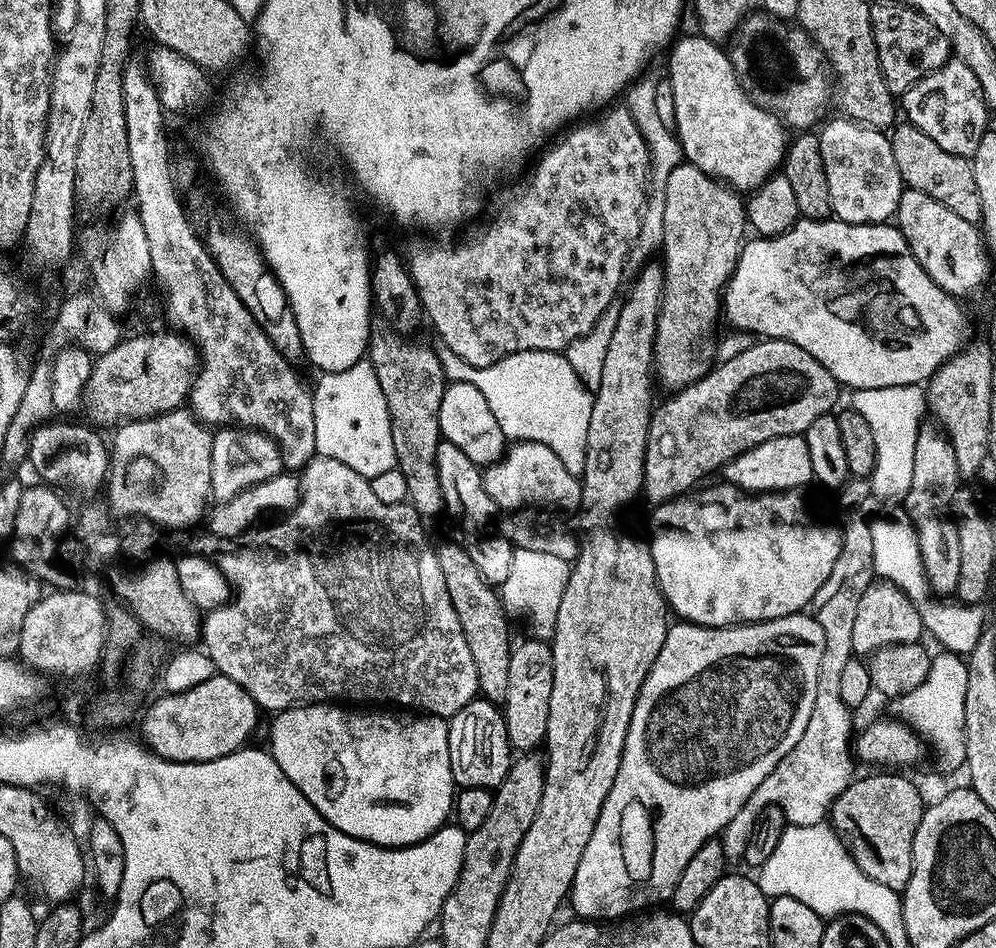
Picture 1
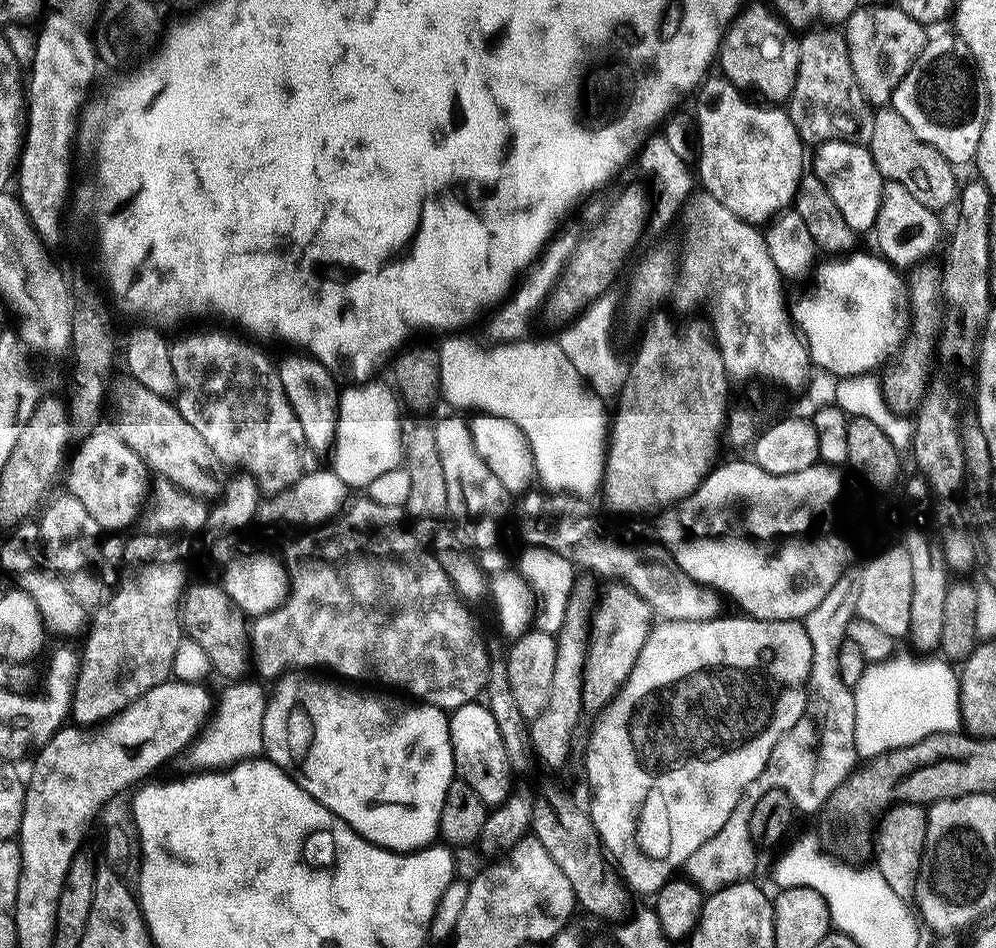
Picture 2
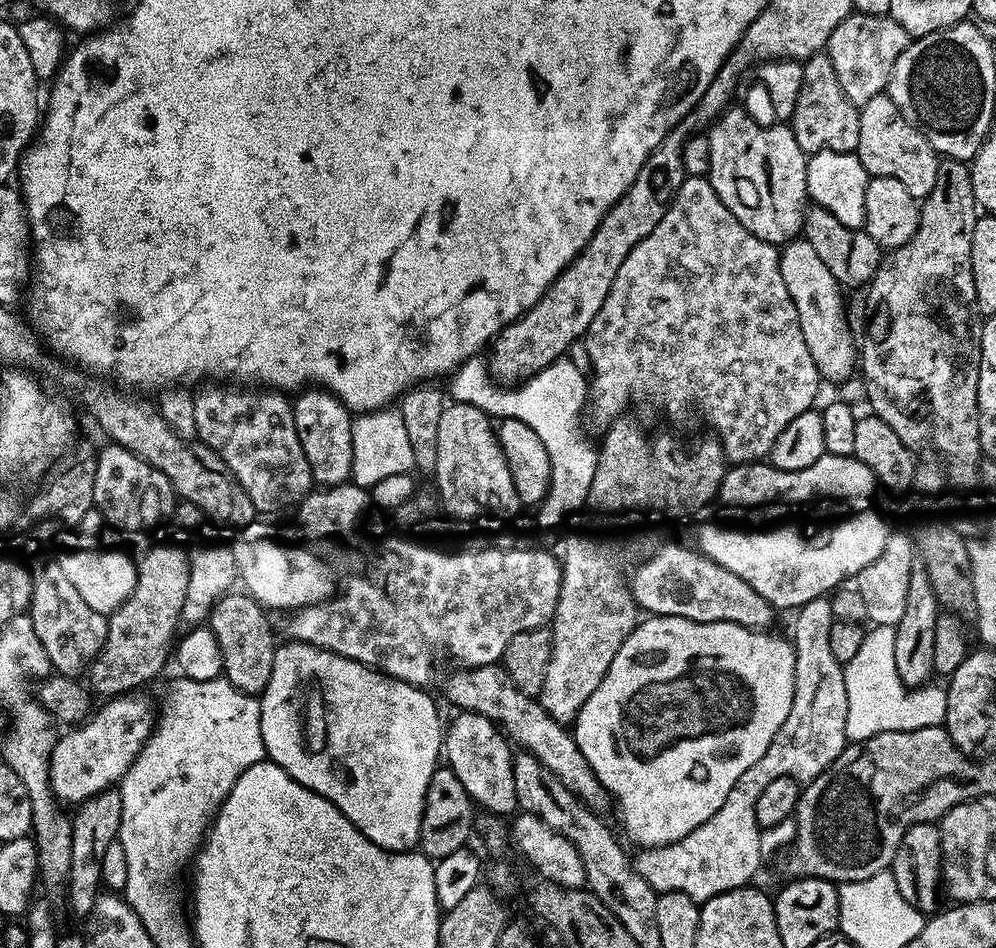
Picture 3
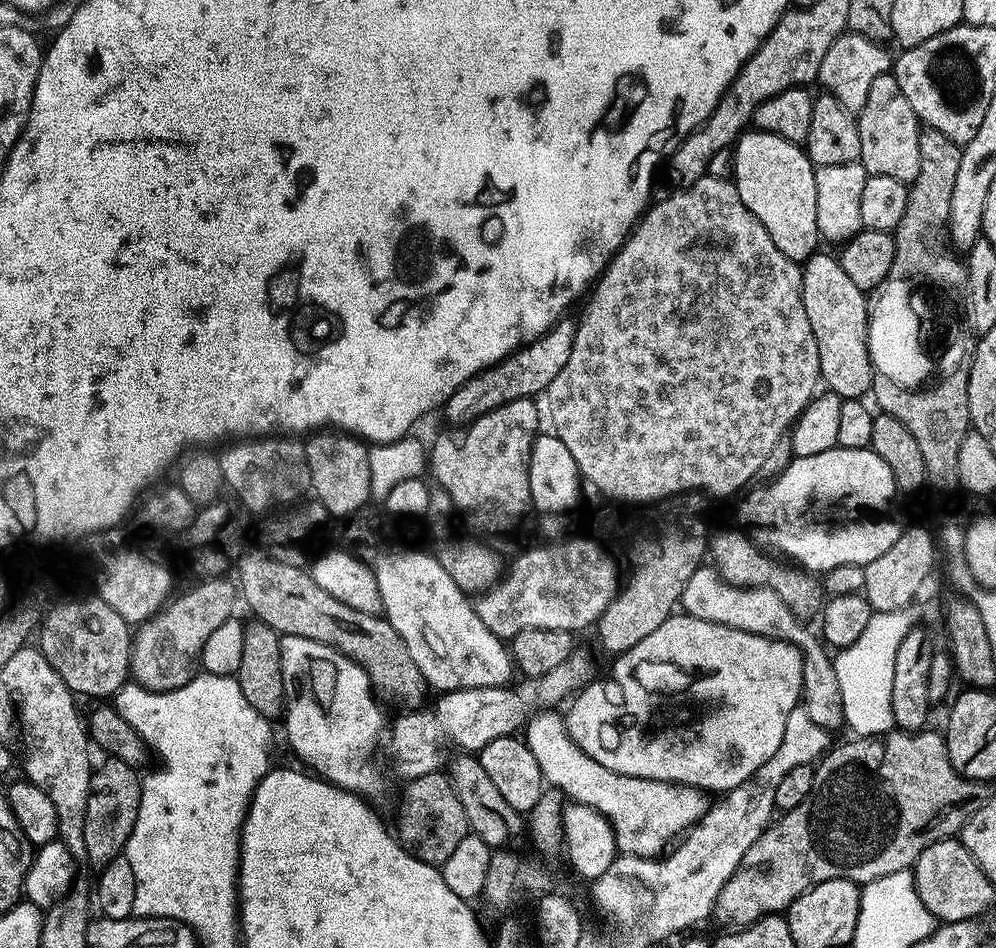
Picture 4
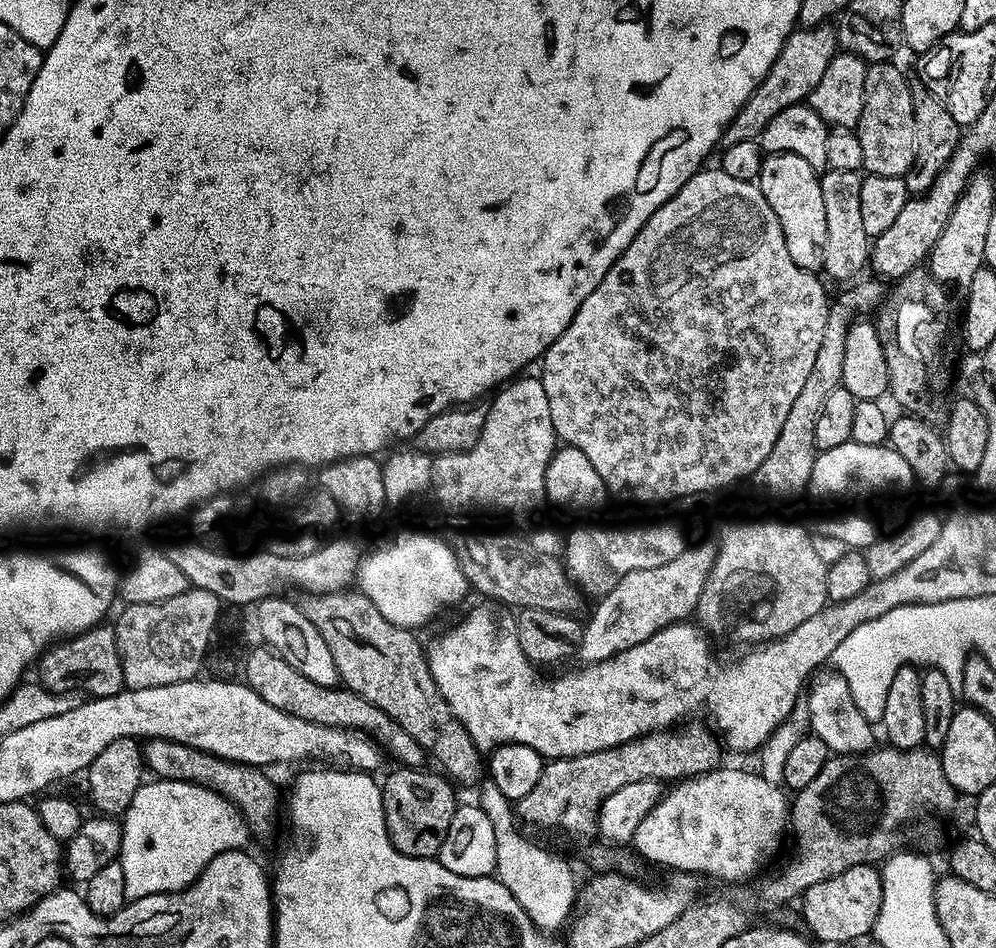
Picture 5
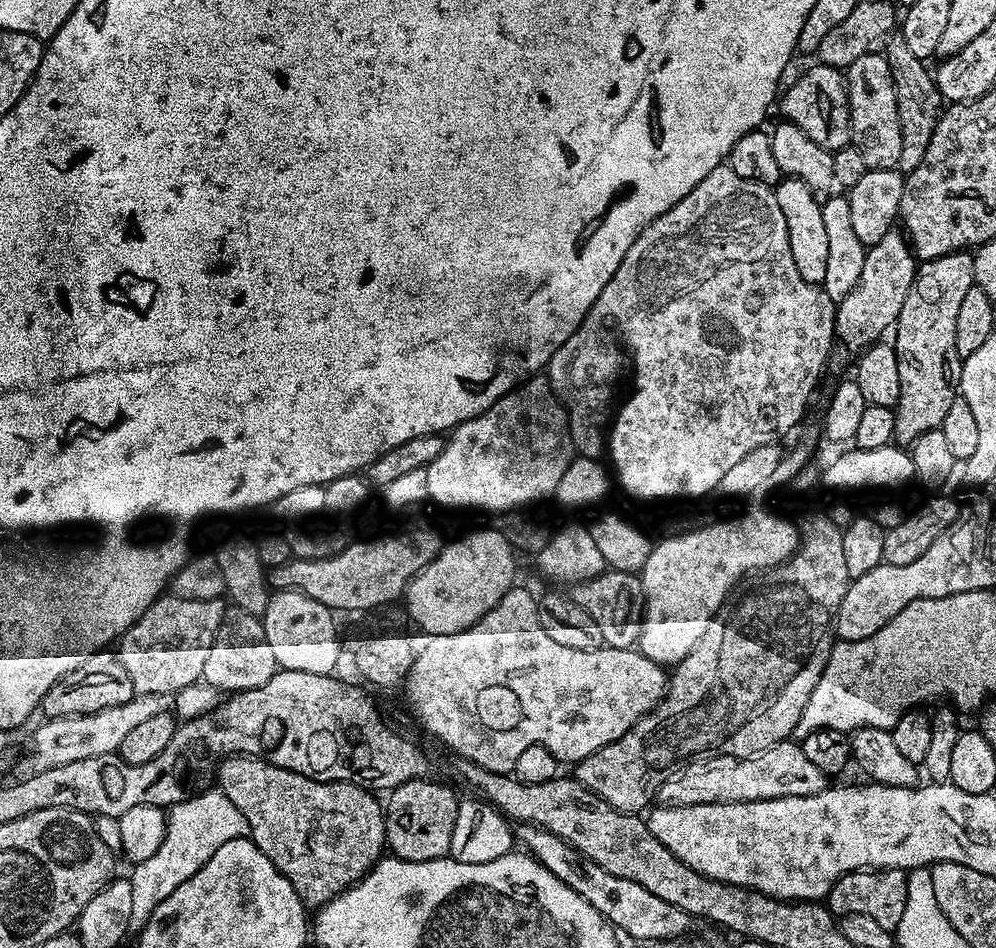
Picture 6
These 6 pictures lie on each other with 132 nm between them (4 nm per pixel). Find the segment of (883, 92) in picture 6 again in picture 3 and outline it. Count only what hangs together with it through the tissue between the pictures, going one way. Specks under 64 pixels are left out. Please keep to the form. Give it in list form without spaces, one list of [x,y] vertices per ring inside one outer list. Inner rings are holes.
[[[887,94],[870,98],[870,102],[860,108],[855,154],[869,177],[898,178],[898,182],[902,182],[902,186],[906,186],[906,190],[910,190],[910,194],[918,202],[924,201],[935,189],[941,157],[935,146],[921,134],[915,124],[901,114]]]

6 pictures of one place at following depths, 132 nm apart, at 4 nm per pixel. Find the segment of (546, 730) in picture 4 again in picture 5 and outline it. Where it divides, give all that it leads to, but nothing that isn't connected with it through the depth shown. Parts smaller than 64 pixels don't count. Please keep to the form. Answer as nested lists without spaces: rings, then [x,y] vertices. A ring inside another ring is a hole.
[[[721,766],[712,769],[710,772],[704,773],[702,776],[693,776],[685,778],[675,785],[676,788],[667,793],[660,804],[646,814],[644,821],[636,827],[636,835],[634,837],[634,848],[637,848],[646,859],[652,864],[665,864],[666,867],[672,868],[677,873],[699,874],[705,872],[708,876],[717,876],[720,880],[748,880],[764,863],[768,860],[768,855],[776,848],[776,836],[780,836],[783,832],[787,833],[790,828],[790,800],[786,795],[785,789],[779,784],[771,784],[766,782],[766,778],[760,775],[759,771],[743,772],[740,768],[727,768]]]

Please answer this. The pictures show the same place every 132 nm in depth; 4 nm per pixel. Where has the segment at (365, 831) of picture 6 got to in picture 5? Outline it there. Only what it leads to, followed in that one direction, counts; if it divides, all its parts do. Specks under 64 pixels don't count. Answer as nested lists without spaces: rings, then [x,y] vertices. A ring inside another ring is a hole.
[[[147,739],[143,745],[145,767],[157,779],[168,781],[190,781],[192,784],[202,784],[214,789],[221,796],[227,797],[243,813],[249,828],[249,833],[256,839],[268,838],[274,830],[278,810],[282,808],[282,794],[280,796],[276,786],[263,773],[263,769],[255,765],[236,764],[224,760],[209,752],[198,750],[196,747],[186,746],[185,743],[168,739]]]

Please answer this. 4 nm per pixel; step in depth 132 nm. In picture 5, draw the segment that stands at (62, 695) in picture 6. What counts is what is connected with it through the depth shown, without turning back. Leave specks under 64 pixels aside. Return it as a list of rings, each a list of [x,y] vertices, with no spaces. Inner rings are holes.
[[[97,626],[88,632],[59,641],[51,650],[44,653],[42,665],[48,675],[47,687],[55,693],[72,689],[82,691],[89,697],[113,696],[125,687],[124,670],[120,661],[120,647],[116,644],[116,629]]]

